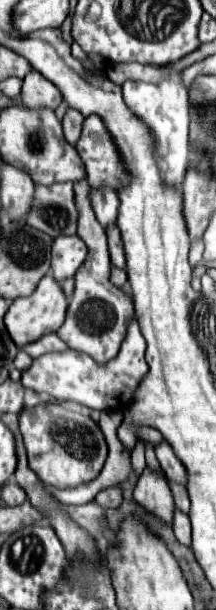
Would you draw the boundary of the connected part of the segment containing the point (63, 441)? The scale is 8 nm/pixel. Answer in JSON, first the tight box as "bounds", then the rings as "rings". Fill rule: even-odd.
{"bounds":[20,403,108,489],"rings":[[[40,403],[32,409],[24,409],[20,413],[20,433],[28,451],[30,469],[38,475],[38,479],[42,479],[42,483],[56,489],[76,487],[96,479],[108,455],[106,441],[98,423],[60,405]]]}

